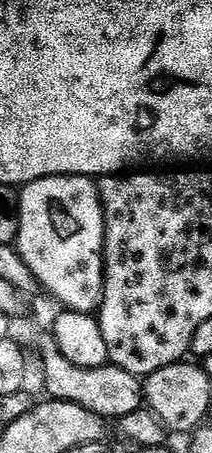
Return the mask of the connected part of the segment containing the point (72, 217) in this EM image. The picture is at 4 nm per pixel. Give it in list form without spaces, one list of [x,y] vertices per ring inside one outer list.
[[[56,176],[55,178],[41,178],[35,182],[29,182],[27,186],[21,187],[18,195],[20,200],[20,232],[16,249],[22,257],[24,264],[28,266],[31,276],[34,277],[37,285],[43,290],[46,289],[56,301],[59,307],[75,310],[81,314],[94,314],[102,304],[102,287],[106,285],[106,272],[104,269],[104,251],[106,249],[106,221],[102,211],[102,198],[98,194],[98,187],[93,178],[73,178],[72,176]]]

